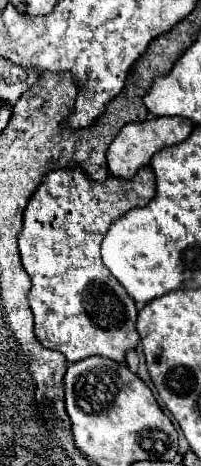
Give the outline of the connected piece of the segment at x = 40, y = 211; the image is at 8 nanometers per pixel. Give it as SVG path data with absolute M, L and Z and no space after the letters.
M81 167L57 169L41 181L39 189L29 199L23 213L23 231L19 233L19 253L27 275L31 277L29 305L35 315L35 335L47 349L61 351L69 363L81 361L89 355L105 355L113 361L123 361L125 351L133 349L139 341L137 309L127 297L127 291L111 275L101 261L101 241L109 225L133 207L147 205L155 195L155 175L151 167L137 171L137 193L133 179L107 177L105 183L95 183Z

